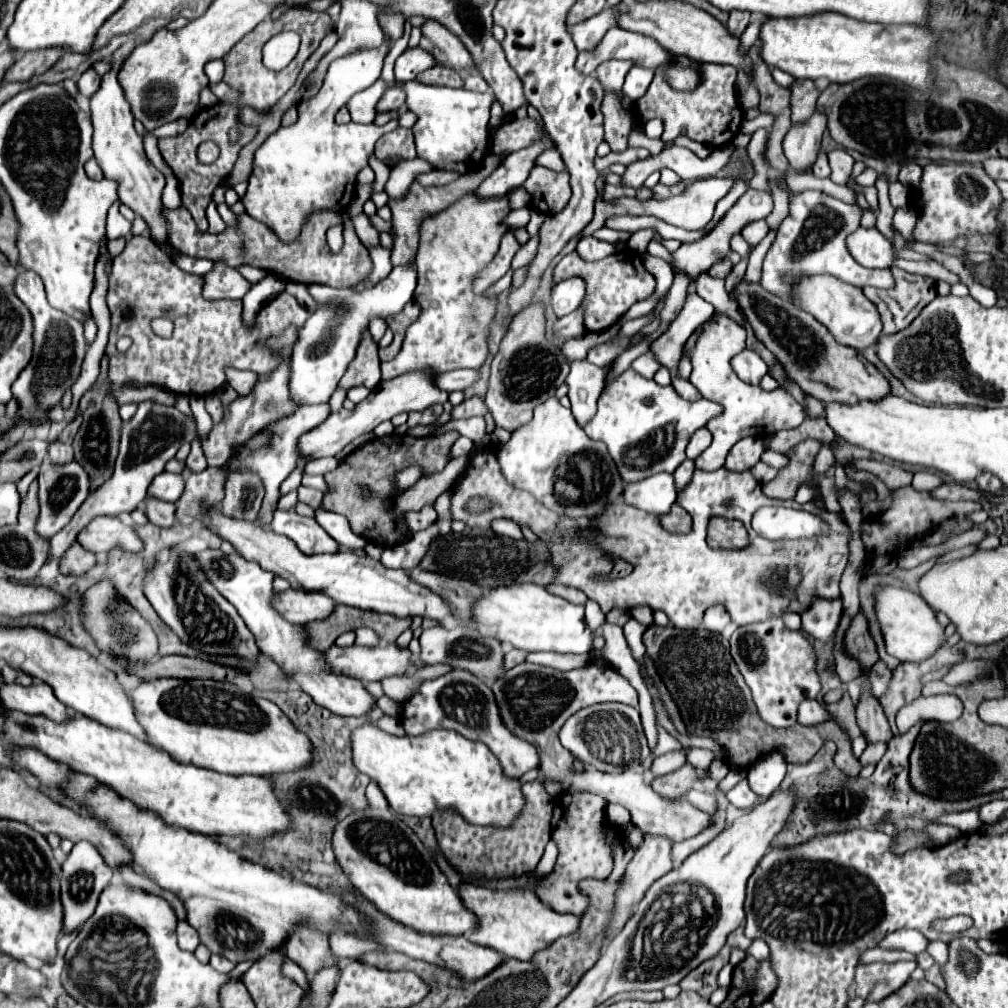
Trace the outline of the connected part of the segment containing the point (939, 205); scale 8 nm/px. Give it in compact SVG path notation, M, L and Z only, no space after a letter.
M954 162L924 166L920 198L924 200L924 208L912 234L918 242L946 244L960 234L994 234L994 228L998 226L996 214L1002 196L982 166Z

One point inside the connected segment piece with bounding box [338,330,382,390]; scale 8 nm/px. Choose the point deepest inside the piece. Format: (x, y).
(364, 370)

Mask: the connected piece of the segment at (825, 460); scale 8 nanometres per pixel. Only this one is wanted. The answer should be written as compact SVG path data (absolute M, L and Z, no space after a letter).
M822 448L820 452L818 452L818 456L816 456L816 470L818 472L824 472L830 464L834 464L836 460L834 460L834 456L832 456L832 452L830 452L830 448L828 448L828 452Z

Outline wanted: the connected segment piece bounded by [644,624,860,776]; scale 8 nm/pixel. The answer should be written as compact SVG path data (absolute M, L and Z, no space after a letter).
M652 624L644 632L646 654L652 658L658 676L666 684L676 702L680 716L686 724L688 736L708 736L718 742L724 750L724 762L736 770L750 770L762 756L770 752L782 752L786 762L806 764L824 744L824 740L834 740L837 751L834 757L836 766L850 776L858 776L860 762L852 756L852 746L848 736L834 724L822 722L816 726L802 726L798 736L798 724L790 728L768 726L758 718L750 688L746 686L738 666L730 656L730 646L722 634L708 630L678 630L674 626Z

